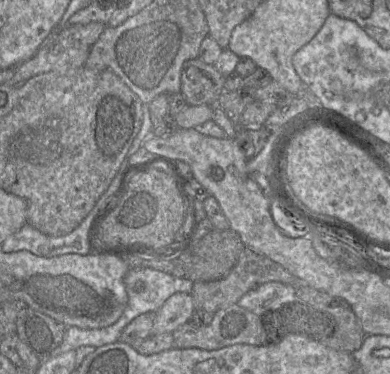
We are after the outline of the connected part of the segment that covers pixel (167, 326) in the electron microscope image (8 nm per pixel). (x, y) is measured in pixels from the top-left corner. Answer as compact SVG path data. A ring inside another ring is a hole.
M175 293L155 313L153 334L172 333L189 322L195 311L191 294Z

